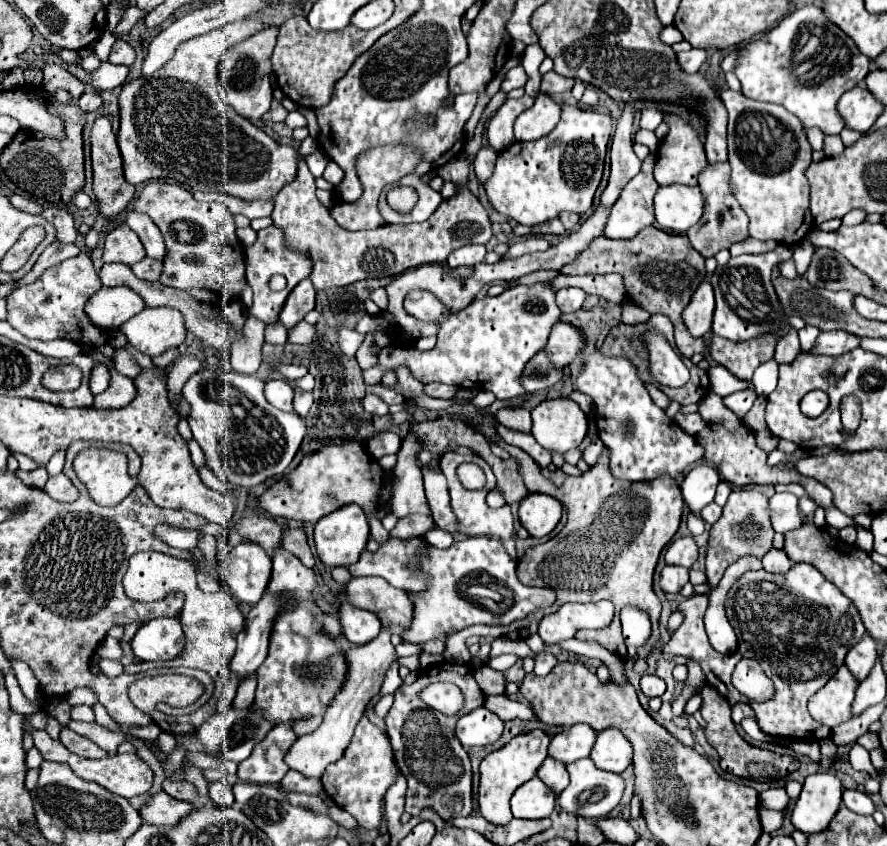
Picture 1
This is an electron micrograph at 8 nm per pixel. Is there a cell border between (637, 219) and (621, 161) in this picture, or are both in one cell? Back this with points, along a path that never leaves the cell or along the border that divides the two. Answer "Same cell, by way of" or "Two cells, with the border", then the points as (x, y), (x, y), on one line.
Two cells, with the border (610, 209), (618, 201), (623, 187), (635, 175), (639, 174), (642, 162)

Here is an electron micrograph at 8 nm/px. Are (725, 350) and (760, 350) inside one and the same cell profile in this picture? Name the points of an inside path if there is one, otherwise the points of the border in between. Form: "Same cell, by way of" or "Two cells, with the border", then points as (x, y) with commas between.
Same cell, by way of (743, 353)

